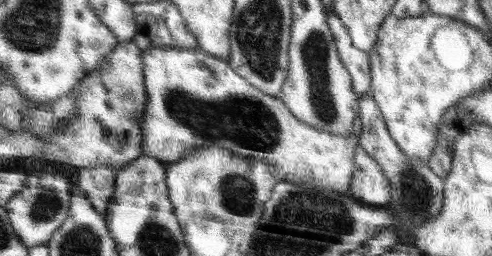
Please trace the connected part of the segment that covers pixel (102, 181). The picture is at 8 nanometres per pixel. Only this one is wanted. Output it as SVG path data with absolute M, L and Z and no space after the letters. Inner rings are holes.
M98 165L80 169L78 172L78 186L84 190L100 214L104 215L108 210L108 200L115 190L117 171L115 166Z

